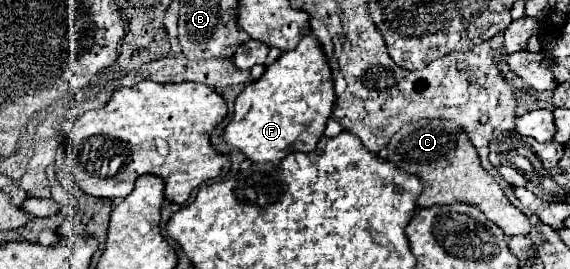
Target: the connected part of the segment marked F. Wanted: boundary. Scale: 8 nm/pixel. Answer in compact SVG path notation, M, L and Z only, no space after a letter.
M304 36L296 50L282 52L260 80L250 82L234 102L234 116L220 140L252 162L280 164L290 152L310 152L326 128L336 100L332 72L316 36Z

